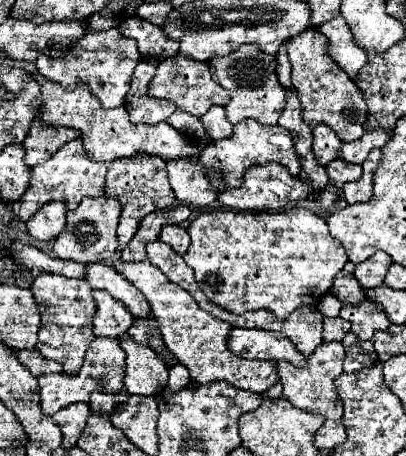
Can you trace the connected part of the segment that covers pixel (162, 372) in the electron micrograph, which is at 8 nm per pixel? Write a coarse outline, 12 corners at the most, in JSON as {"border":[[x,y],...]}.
{"border":[[128,335],[126,391],[156,395],[168,381],[166,365]]}

